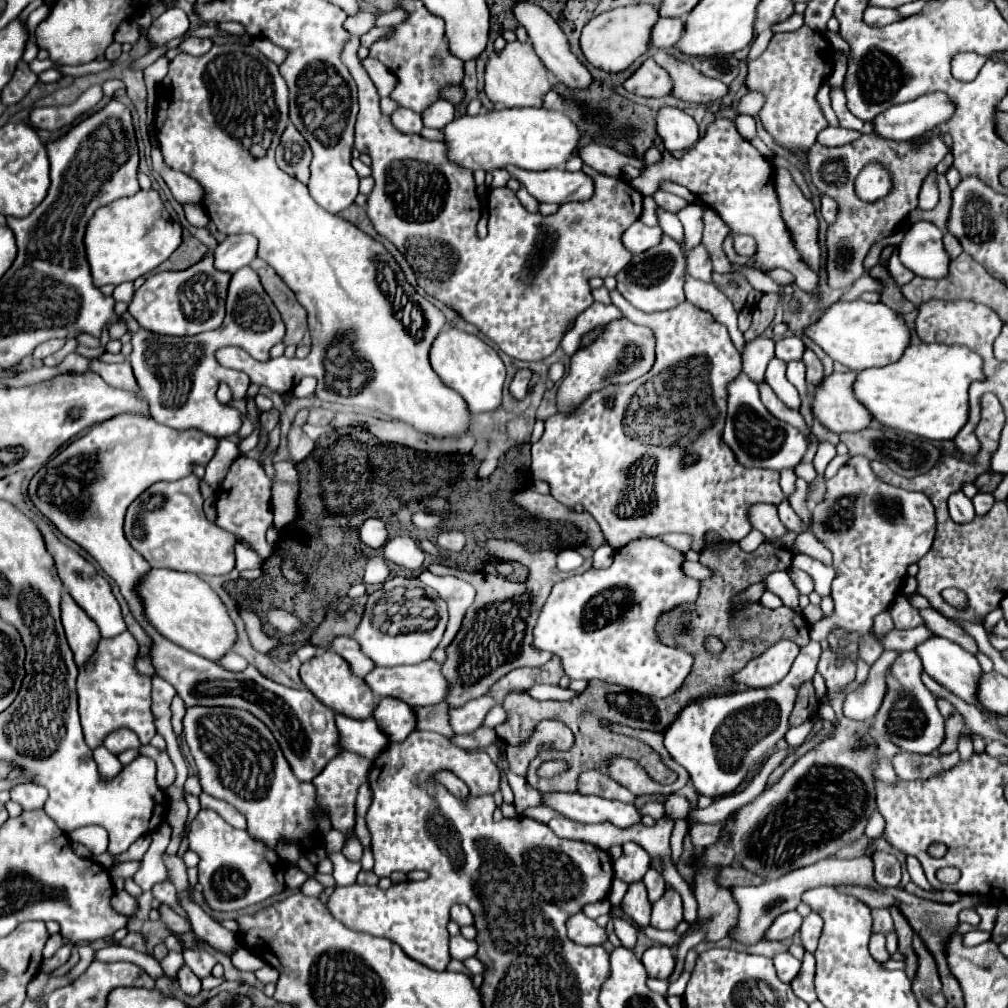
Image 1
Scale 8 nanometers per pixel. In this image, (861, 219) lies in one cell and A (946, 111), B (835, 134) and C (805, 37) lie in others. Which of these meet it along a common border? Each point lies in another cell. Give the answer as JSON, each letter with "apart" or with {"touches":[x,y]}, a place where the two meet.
{"A":{"touches":[899,140]},"B":{"touches":[837,146]},"C":{"touches":[806,149]}}

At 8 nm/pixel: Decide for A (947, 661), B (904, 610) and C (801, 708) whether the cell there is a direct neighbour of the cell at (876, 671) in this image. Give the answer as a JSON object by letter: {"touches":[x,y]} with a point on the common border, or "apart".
{"A":"apart","B":"apart","C":"apart"}

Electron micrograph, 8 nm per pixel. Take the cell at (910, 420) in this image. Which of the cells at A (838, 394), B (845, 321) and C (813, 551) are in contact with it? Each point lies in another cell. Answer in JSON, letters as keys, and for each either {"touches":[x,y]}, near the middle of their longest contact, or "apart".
{"A":{"touches":[859,398]},"B":{"touches":[887,364]},"C":"apart"}

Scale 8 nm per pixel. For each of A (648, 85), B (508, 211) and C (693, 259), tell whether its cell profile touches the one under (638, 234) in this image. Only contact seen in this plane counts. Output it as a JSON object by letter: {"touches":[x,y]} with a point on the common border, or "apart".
{"A":"apart","B":{"touches":[621,240]},"C":"apart"}

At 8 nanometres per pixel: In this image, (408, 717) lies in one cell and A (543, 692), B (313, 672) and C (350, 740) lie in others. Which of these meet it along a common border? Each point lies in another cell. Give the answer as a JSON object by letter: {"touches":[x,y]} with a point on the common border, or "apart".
{"A":"apart","B":{"touches":[376,707]},"C":{"touches":[380,729]}}

